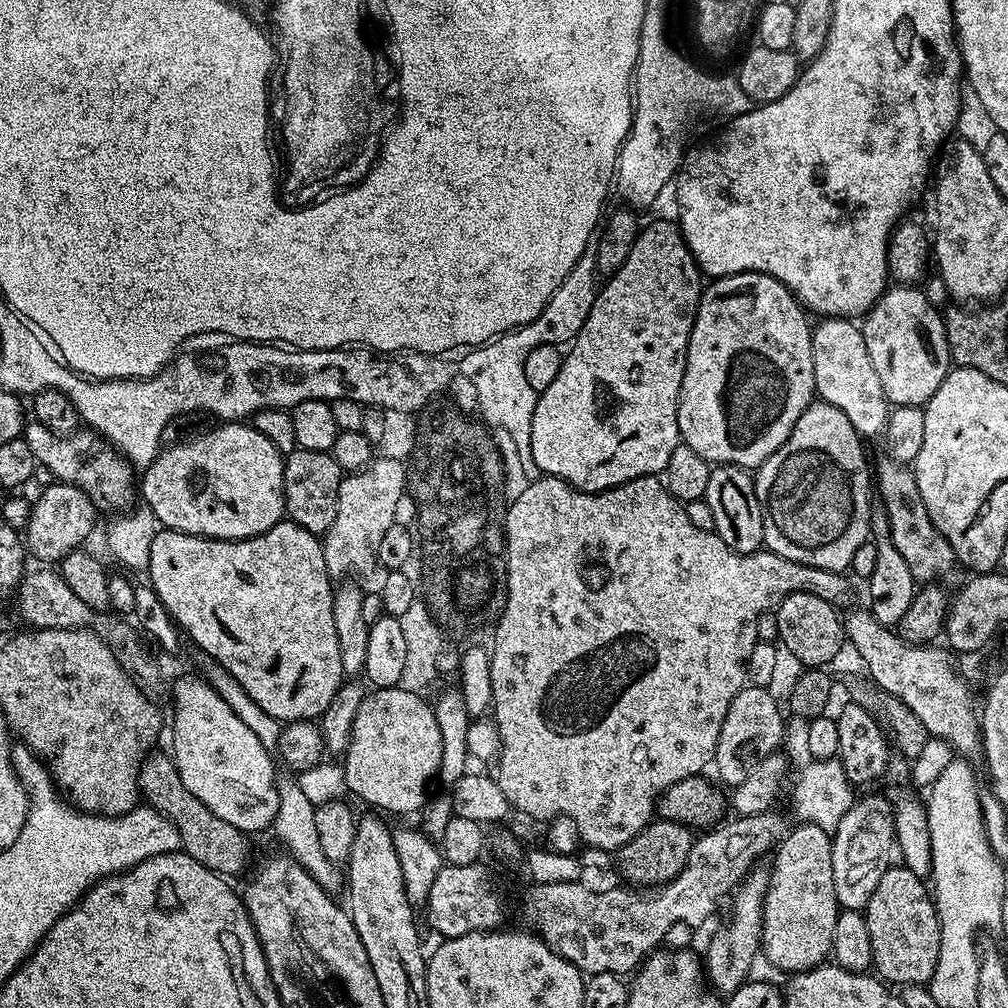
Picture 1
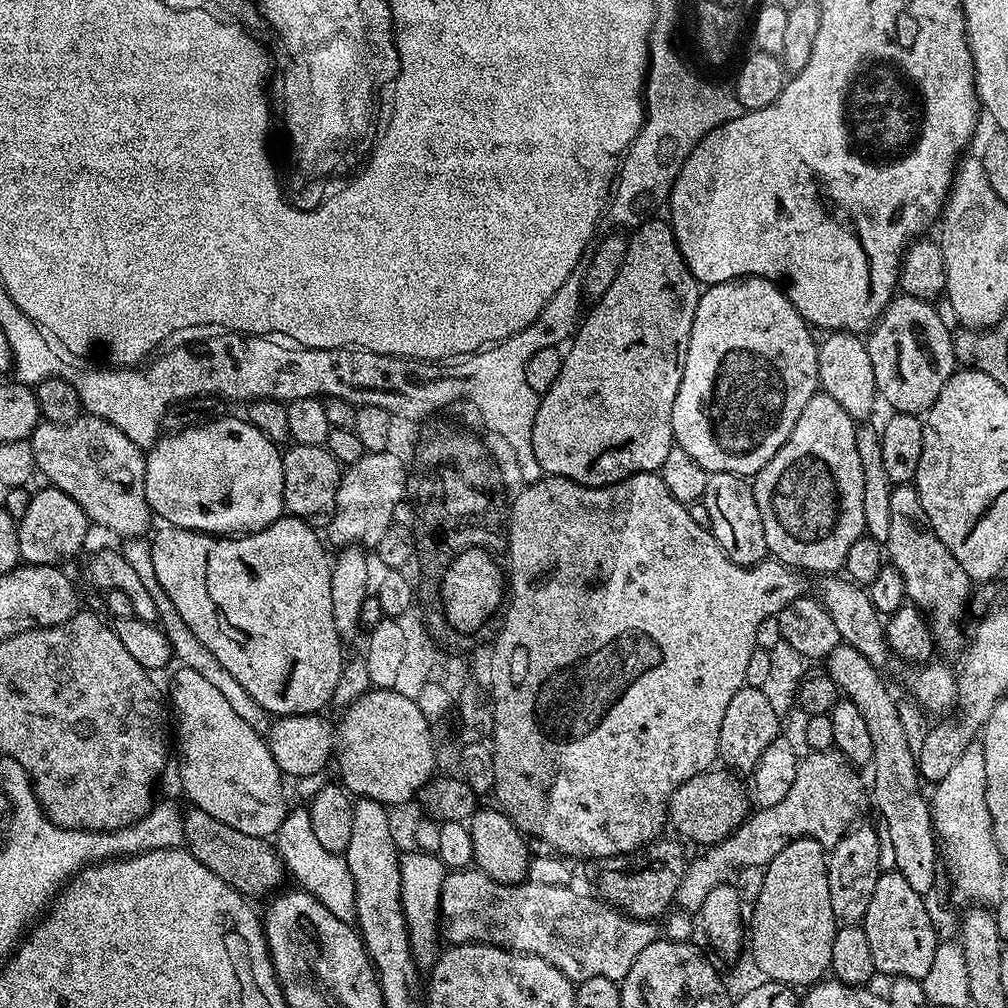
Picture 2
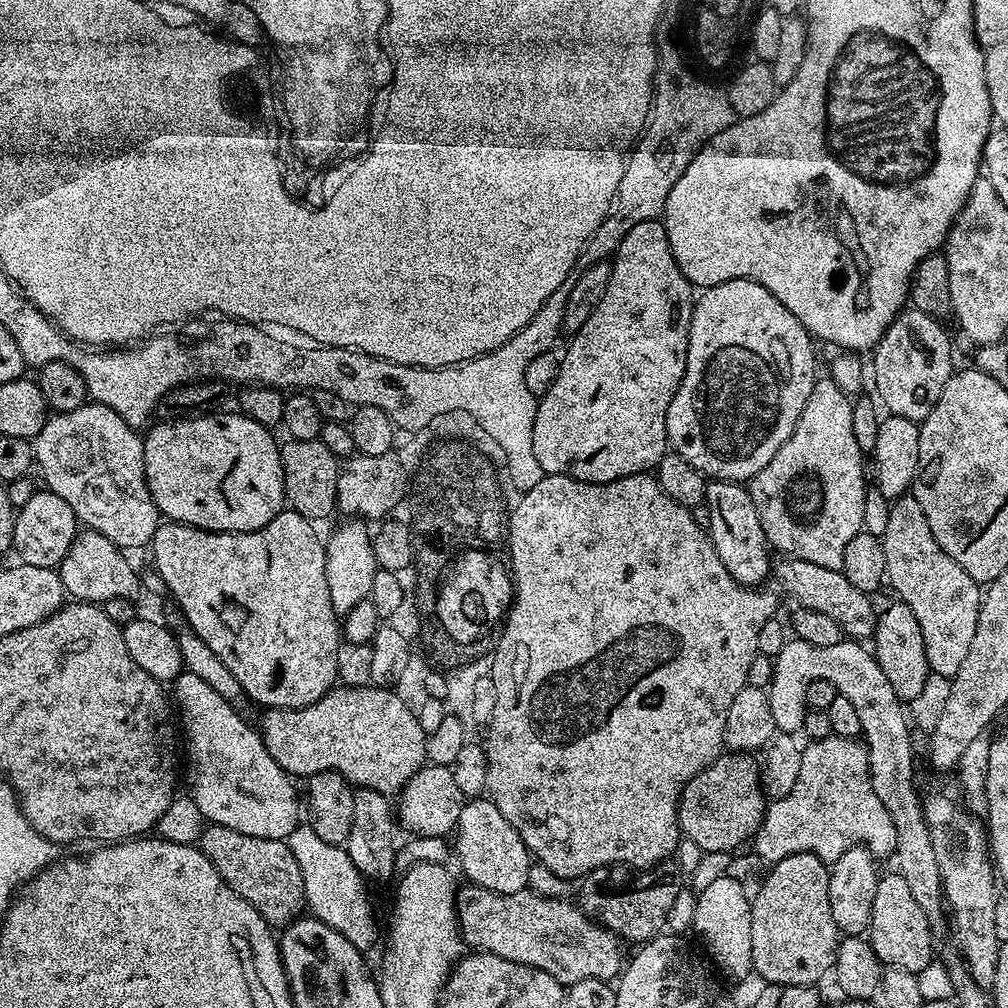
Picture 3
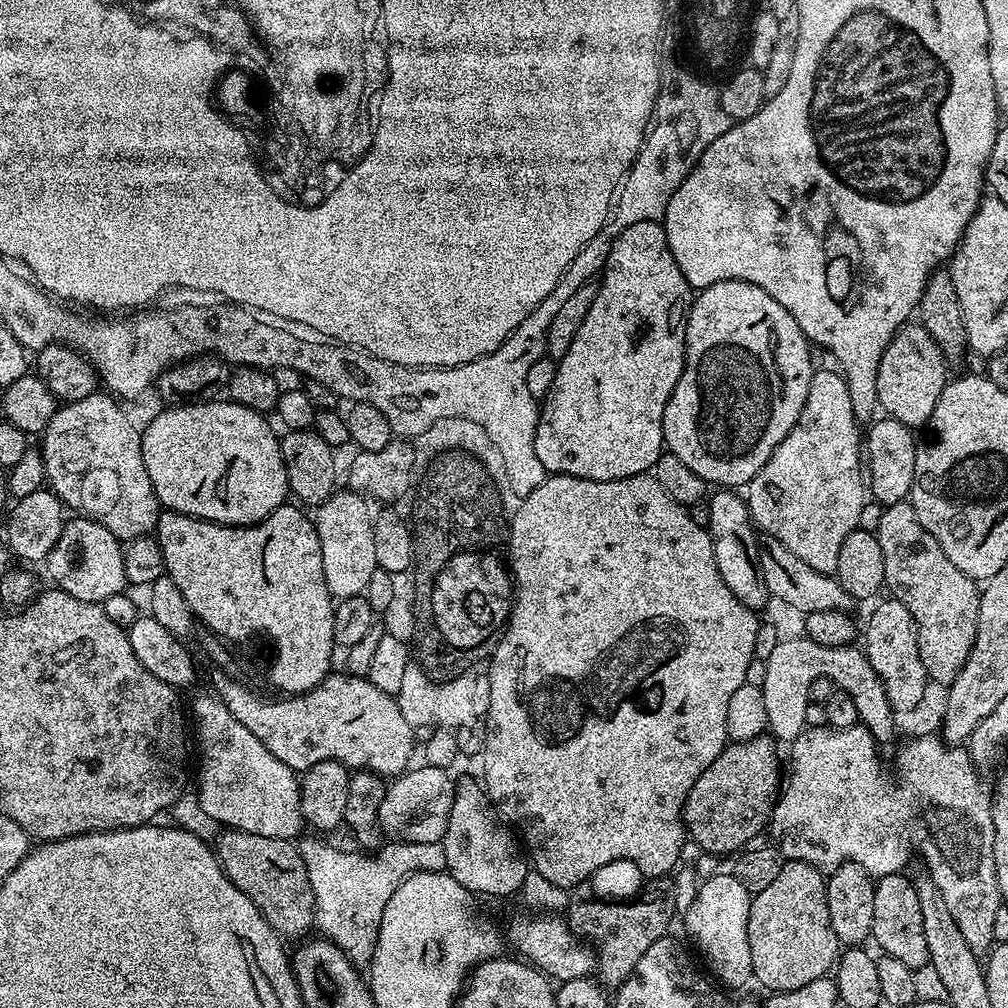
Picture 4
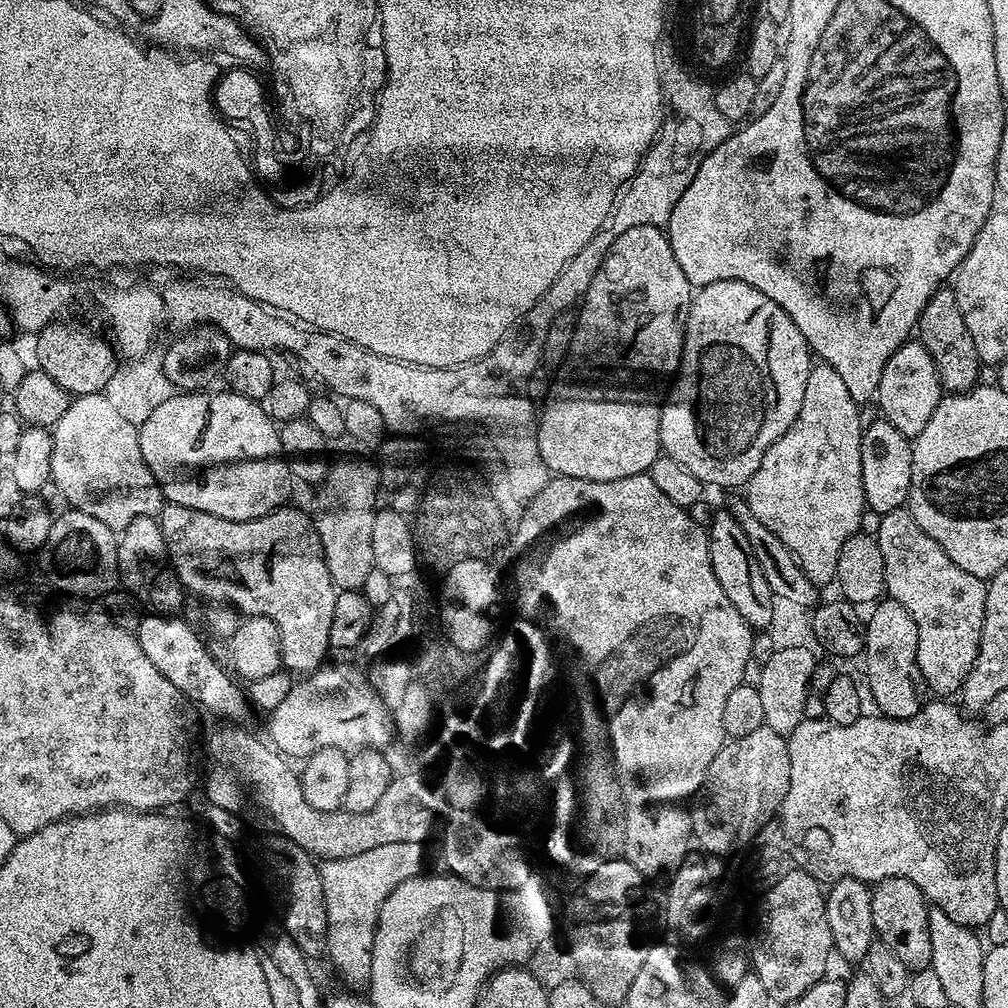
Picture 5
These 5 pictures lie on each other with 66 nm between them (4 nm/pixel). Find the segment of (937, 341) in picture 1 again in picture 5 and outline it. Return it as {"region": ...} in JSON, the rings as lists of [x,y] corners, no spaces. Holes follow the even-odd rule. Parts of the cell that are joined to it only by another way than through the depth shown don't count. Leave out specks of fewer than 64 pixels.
{"region":[[[909,339],[894,354],[890,354],[890,362],[882,370],[882,382],[878,382],[875,403],[880,403],[879,415],[890,426],[895,426],[902,435],[914,438],[926,430],[926,422],[930,422],[930,414],[942,399],[942,389],[938,370],[934,366],[934,358],[926,350],[926,346],[919,339]]]}

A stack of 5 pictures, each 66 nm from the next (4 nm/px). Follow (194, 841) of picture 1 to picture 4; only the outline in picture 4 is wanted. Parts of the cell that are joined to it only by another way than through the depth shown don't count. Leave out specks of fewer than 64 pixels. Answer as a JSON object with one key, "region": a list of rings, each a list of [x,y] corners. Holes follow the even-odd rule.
{"region":[[[230,828],[216,837],[214,851],[220,867],[232,879],[234,886],[238,886],[238,890],[242,890],[242,894],[246,894],[254,906],[258,906],[266,922],[270,922],[281,938],[299,941],[311,933],[308,931],[313,931],[316,923],[315,896],[306,864],[293,841],[262,838],[262,834]]]}

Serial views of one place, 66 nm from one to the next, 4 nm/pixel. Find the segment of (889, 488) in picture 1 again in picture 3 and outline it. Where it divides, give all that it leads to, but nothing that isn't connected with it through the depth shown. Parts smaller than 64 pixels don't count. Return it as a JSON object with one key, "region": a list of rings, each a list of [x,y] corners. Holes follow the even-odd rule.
{"region":[[[905,494],[891,501],[888,510],[886,530],[882,537],[885,550],[885,577],[887,587],[896,591],[895,599],[899,603],[910,606],[914,610],[914,618],[918,618],[918,626],[922,626],[922,638],[926,642],[926,658],[928,670],[933,677],[951,678],[958,674],[966,654],[970,651],[970,642],[974,639],[975,627],[978,626],[979,610],[982,599],[981,585],[977,584],[934,538],[930,530],[930,522],[926,522],[926,514],[922,514],[922,506],[918,506],[915,496]]]}

